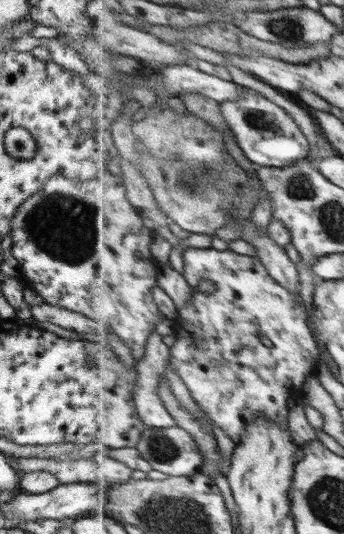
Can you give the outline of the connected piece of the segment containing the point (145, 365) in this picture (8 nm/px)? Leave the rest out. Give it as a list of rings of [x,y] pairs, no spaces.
[[[153,332],[146,356],[136,362],[139,379],[134,390],[134,403],[145,427],[172,428],[177,425],[177,418],[167,409],[164,399],[157,392],[172,357],[173,350],[165,341],[165,336]]]

